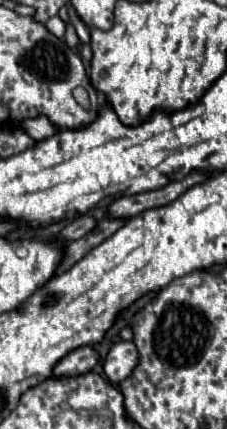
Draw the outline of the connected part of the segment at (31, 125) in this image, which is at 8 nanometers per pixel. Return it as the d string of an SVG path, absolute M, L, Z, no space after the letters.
M37 116L31 120L23 120L21 130L25 130L25 134L29 134L33 140L39 140L41 136L51 136L57 132L57 128L47 120L47 116Z

